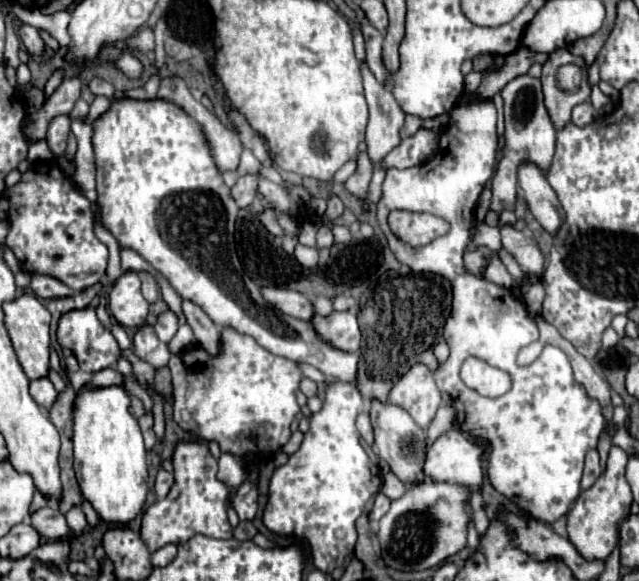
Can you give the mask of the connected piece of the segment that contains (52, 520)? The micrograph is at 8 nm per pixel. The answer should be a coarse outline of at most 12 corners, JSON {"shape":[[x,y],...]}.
{"shape":[[57,505],[31,515],[39,535],[61,539],[71,531]]}

